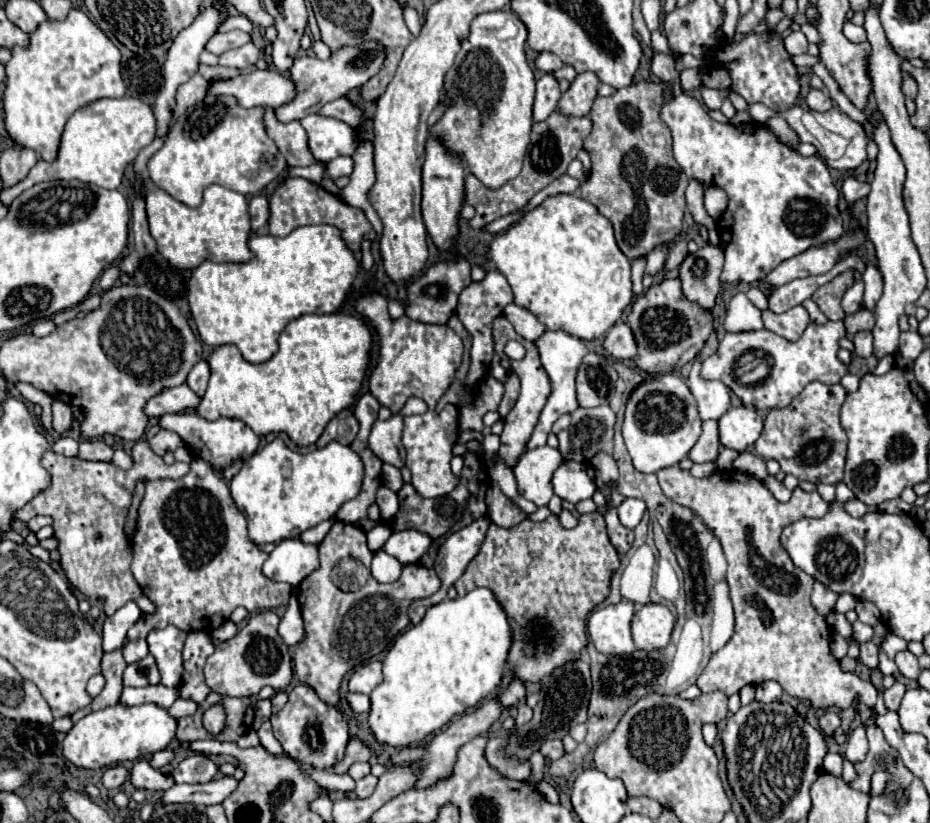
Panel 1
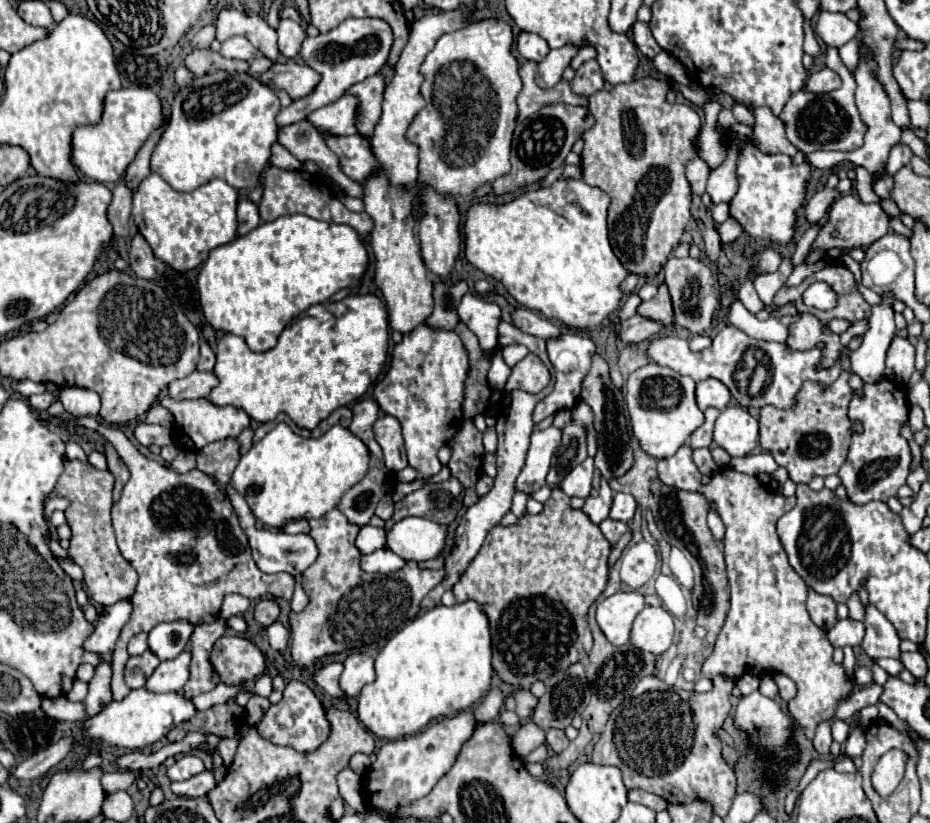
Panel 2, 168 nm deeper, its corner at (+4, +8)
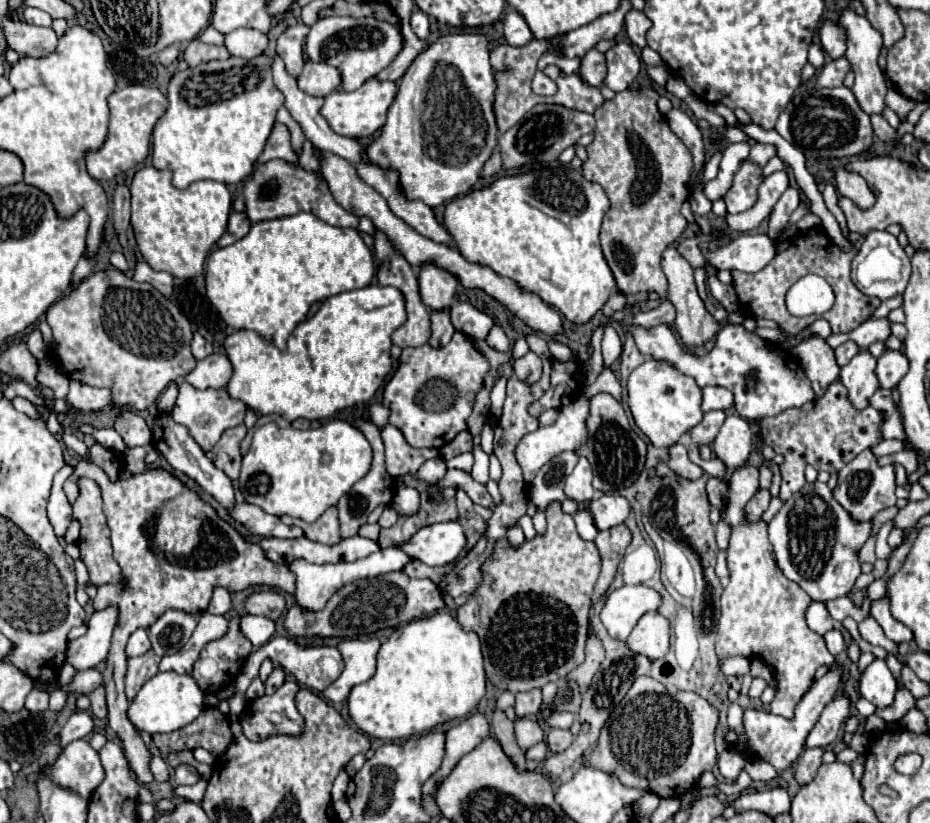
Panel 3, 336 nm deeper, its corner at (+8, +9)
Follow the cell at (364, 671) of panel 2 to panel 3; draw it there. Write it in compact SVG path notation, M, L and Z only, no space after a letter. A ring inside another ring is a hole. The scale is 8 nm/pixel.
M344 639L344 641L340 641L338 651L340 651L346 667L344 667L342 675L322 691L322 695L332 703L346 701L346 697L354 685L360 685L374 675L378 649L380 649L378 639L366 639L366 641Z

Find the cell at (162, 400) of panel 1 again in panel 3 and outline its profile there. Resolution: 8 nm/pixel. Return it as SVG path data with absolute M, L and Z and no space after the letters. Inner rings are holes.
M212 353L206 359L198 361L196 369L190 375L186 375L184 381L192 383L196 389L206 389L206 387L222 389L230 381L232 373L234 369L230 359L222 353Z

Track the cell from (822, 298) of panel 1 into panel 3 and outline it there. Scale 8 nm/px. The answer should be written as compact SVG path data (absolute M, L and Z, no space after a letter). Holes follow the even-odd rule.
M808 229L808 231L800 231L796 233L788 247L780 253L776 253L776 257L758 273L742 273L742 271L730 271L732 273L732 285L734 291L738 295L738 303L744 309L742 313L746 317L752 319L772 319L778 323L778 327L782 327L788 333L800 333L806 325L810 325L812 321L818 319L818 315L810 315L810 317L792 317L784 305L784 295L790 289L792 283L798 281L798 275L822 275L834 295L834 307L822 315L822 319L826 319L832 327L832 333L850 333L854 331L858 325L862 325L866 319L872 317L872 313L876 311L876 307L880 305L880 299L872 299L868 295L864 295L850 279L850 263L856 257L856 251L842 251L838 249L832 239L826 235L824 229Z

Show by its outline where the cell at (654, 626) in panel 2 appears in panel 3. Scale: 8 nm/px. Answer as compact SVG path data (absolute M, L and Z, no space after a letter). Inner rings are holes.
M660 613L644 615L630 633L626 645L632 653L648 659L662 659L670 647L670 621Z

